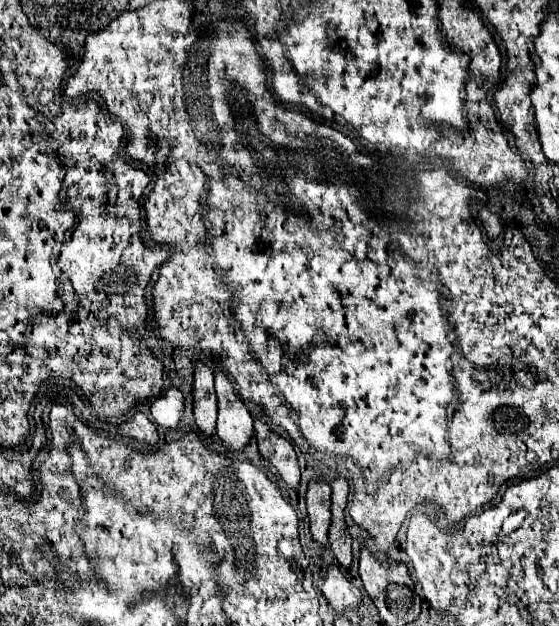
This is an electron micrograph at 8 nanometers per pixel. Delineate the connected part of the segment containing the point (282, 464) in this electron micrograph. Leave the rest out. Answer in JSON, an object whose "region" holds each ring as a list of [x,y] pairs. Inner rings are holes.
{"region":[[[259,418],[255,420],[255,432],[257,432],[257,444],[259,444],[261,456],[277,468],[281,480],[287,486],[297,490],[301,476],[299,476],[299,466],[297,466],[297,456],[295,456],[293,446],[283,436],[273,432]]]}

